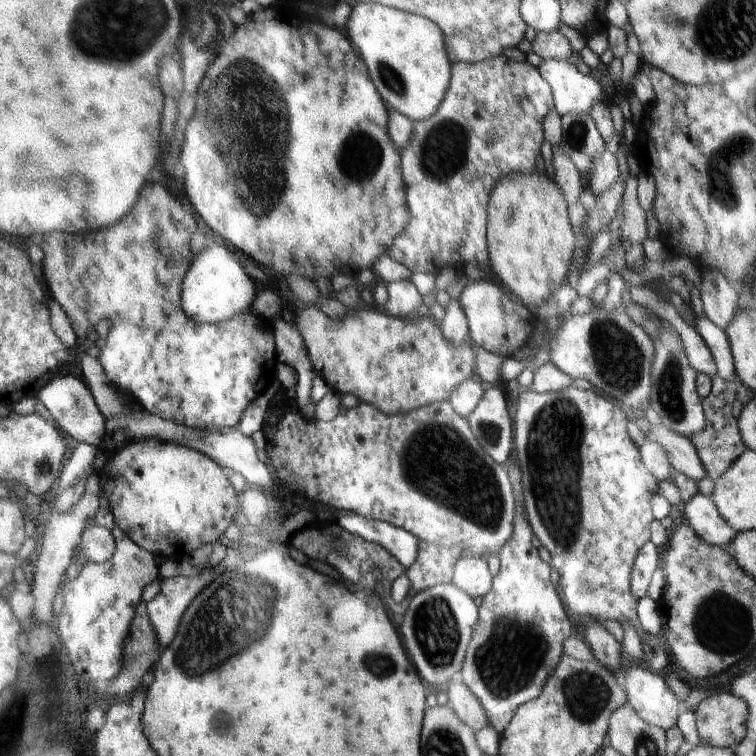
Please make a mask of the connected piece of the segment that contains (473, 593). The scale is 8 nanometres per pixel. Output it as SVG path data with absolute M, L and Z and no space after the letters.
M478 555L460 556L453 571L454 583L472 598L484 596L491 589L493 576L486 559Z

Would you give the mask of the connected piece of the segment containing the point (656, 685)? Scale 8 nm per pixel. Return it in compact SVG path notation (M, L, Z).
M633 663L619 673L625 680L627 702L644 722L665 731L676 726L683 706L662 677Z

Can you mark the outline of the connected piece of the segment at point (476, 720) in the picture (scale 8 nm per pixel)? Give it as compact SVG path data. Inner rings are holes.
M464 683L452 684L448 688L448 696L450 696L450 708L474 731L483 729L483 726L489 723L482 703Z

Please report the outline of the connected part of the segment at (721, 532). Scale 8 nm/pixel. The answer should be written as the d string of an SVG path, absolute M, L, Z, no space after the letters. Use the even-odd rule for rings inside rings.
M700 491L686 503L684 512L690 526L712 546L727 548L736 534L735 530L722 520L711 497Z

